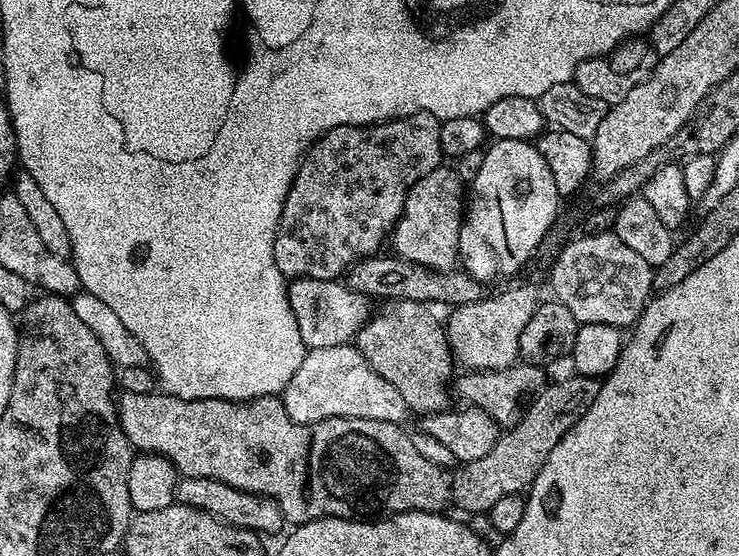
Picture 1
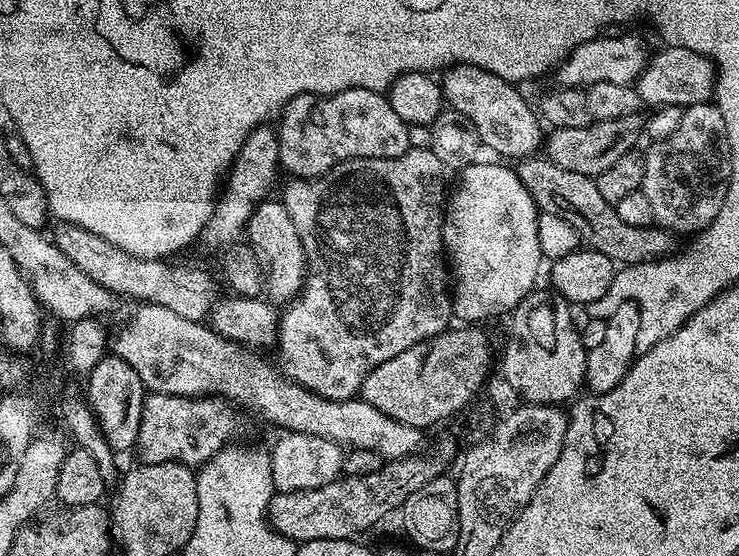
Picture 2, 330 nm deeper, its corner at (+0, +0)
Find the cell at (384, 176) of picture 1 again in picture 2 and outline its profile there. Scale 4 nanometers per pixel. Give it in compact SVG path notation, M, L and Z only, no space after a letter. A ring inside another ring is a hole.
M351 88L333 96L296 96L278 117L279 167L289 177L314 180L347 160L385 160L406 154L409 124L394 112L384 92Z

